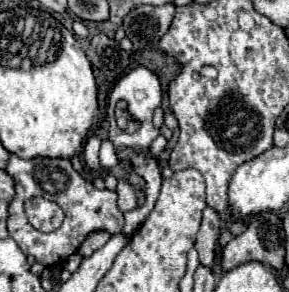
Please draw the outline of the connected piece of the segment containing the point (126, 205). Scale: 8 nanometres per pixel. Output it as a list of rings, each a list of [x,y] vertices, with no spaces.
[[[118,181],[118,187],[116,187],[116,193],[118,193],[118,209],[122,211],[122,213],[126,213],[126,211],[130,211],[130,209],[134,209],[136,207],[136,191],[134,191],[134,187],[130,185],[130,183],[126,183],[126,181]]]

